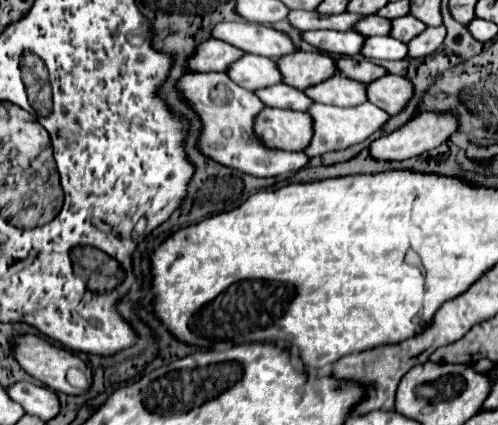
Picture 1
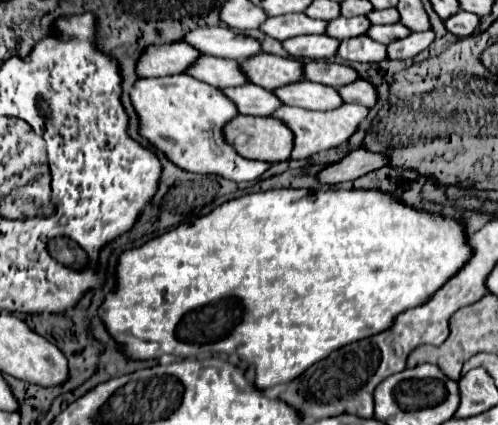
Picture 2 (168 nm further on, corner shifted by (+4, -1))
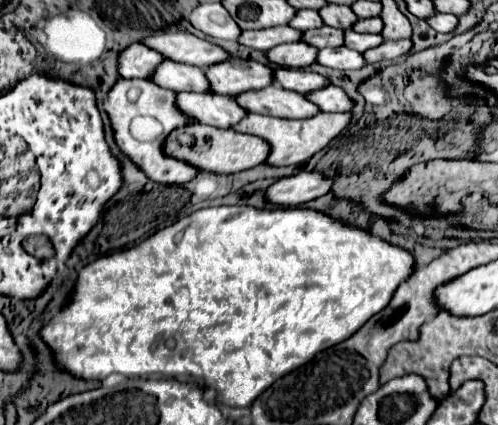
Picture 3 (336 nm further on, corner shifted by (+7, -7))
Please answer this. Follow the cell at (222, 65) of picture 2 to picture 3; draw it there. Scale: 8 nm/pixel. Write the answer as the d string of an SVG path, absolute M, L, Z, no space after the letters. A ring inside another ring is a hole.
M165 60L163 64L159 64L151 80L175 92L181 92L181 90L207 92L209 90L209 80L205 80L205 70L195 68L191 64L173 62L173 60Z

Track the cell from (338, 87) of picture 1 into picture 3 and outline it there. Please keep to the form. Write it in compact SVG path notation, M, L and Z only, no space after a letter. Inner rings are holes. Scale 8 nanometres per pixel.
M279 84L243 92L237 96L237 102L253 114L267 114L277 118L311 118L321 112L311 100L305 100L303 94L289 92Z

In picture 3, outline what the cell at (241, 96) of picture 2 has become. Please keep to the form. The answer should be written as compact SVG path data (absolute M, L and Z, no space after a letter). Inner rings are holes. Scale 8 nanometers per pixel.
M179 92L177 106L201 124L231 128L249 112L237 104L235 96L217 96L213 92Z

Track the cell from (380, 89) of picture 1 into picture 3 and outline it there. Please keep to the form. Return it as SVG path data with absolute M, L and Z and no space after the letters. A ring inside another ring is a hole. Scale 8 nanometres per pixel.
M327 86L323 90L315 90L307 94L307 98L315 102L323 112L351 112L355 106L355 102L339 86Z

